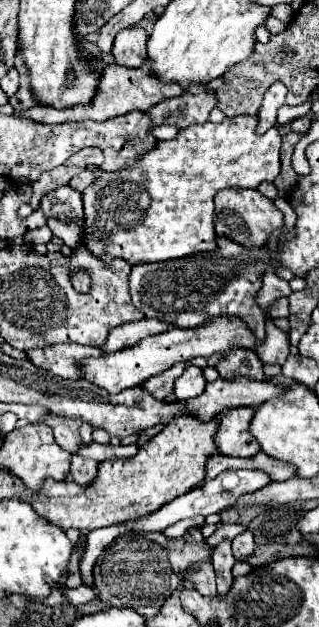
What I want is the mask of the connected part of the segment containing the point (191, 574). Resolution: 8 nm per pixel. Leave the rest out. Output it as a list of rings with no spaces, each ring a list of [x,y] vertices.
[[[199,561],[199,563],[191,565],[191,569],[185,571],[185,579],[191,581],[201,595],[217,595],[215,571],[213,571],[211,561],[203,561],[203,563]]]

